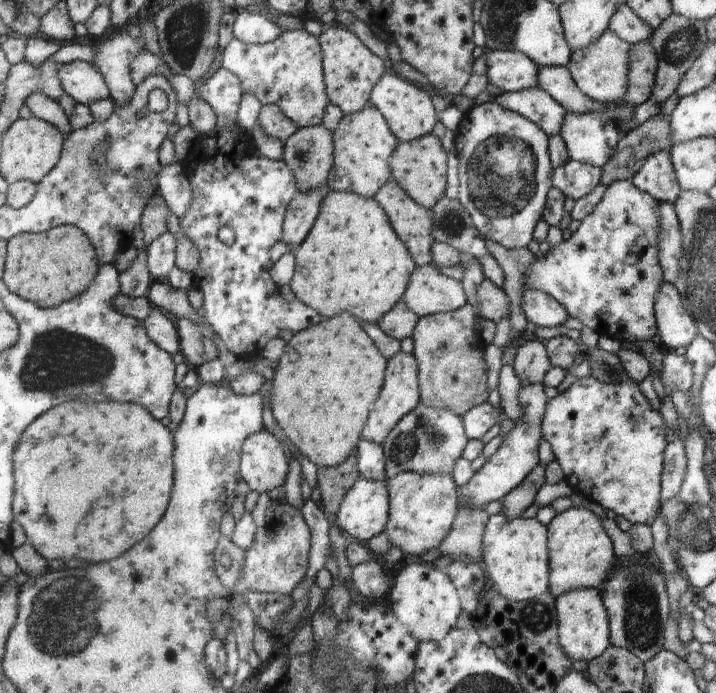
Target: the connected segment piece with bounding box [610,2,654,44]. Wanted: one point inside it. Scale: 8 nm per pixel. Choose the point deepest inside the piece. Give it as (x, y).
(626, 23)

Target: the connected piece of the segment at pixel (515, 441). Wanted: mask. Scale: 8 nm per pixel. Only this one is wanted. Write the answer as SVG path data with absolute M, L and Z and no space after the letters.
M523 384L520 388L520 408L522 418L515 420L514 428L502 435L502 443L484 465L472 475L472 478L460 491L460 508L480 510L492 500L502 499L514 491L528 475L539 465L538 442L543 437L543 421L546 419L547 406L550 402L544 394L544 384Z

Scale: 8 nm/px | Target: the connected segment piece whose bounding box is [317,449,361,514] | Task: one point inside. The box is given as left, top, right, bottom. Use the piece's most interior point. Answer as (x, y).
(333, 482)

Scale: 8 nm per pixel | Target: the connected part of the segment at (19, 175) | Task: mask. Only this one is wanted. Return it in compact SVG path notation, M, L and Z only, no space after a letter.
M38 116L16 120L4 136L1 170L11 185L18 181L42 183L44 178L60 164L67 140L67 136L56 124Z

